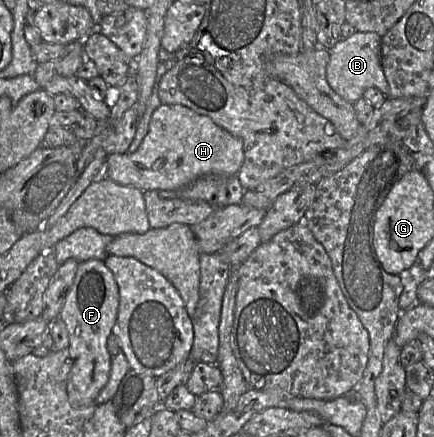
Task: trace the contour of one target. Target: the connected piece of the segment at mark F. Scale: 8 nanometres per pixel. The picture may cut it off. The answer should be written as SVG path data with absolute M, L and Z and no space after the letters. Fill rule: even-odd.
M89 259L79 263L73 284L66 296L58 319L61 319L68 330L68 350L73 360L67 382L67 394L74 408L83 408L94 402L107 384L111 368L111 355L107 350L107 340L117 319L119 308L119 288L113 273L98 259Z

